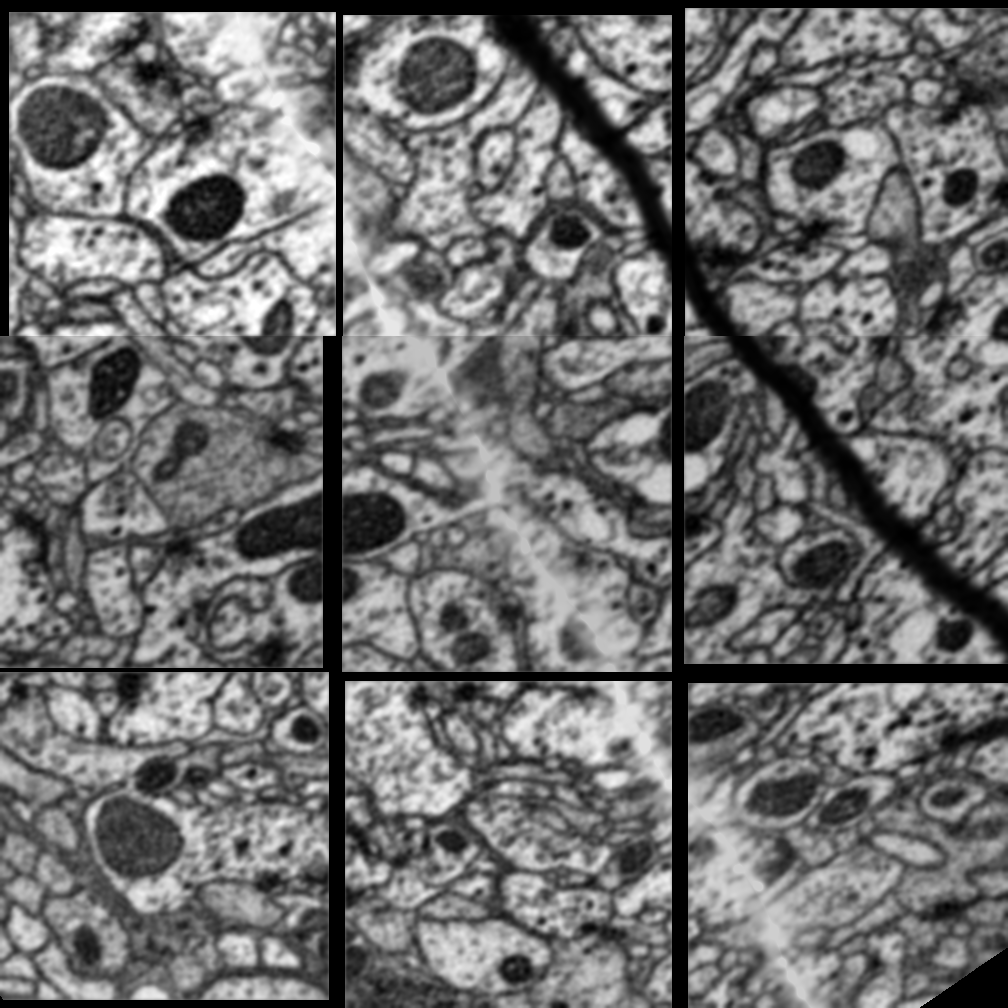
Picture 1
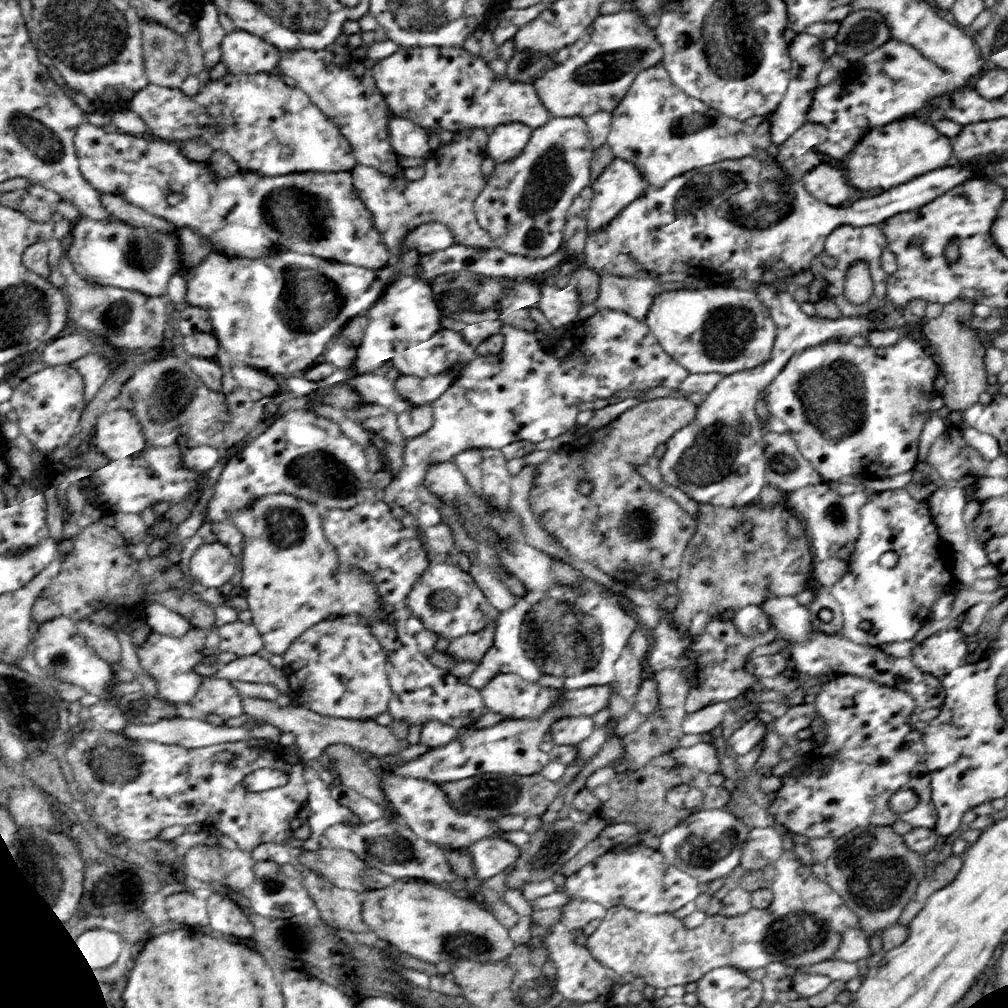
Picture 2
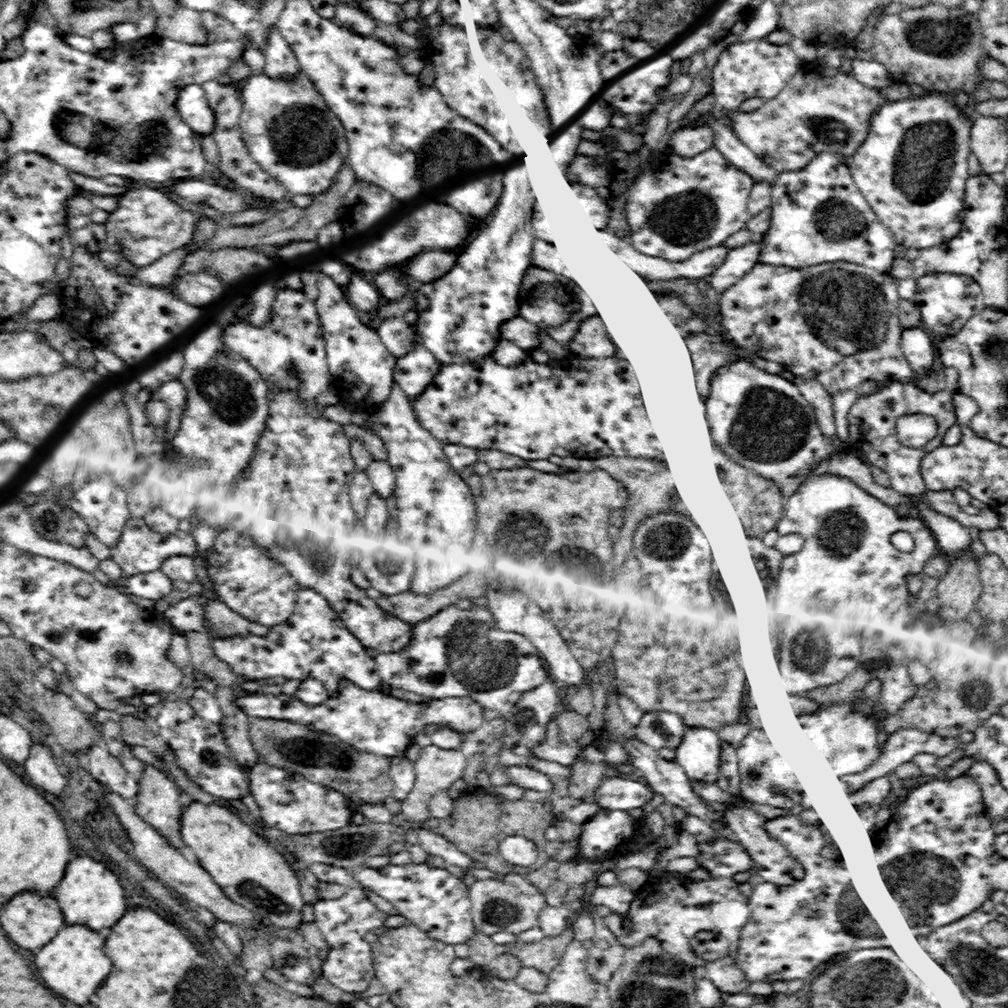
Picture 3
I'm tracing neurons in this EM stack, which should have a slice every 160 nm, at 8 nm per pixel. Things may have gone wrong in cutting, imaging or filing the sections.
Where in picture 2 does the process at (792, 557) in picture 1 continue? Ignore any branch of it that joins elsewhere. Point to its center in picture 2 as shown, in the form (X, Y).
(823, 654)

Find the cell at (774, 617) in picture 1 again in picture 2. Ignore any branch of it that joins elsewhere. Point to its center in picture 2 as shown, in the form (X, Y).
(709, 717)

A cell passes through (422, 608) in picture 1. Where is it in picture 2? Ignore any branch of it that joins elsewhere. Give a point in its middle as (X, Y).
(447, 600)

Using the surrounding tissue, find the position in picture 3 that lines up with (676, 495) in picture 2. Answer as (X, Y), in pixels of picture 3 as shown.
(621, 565)

